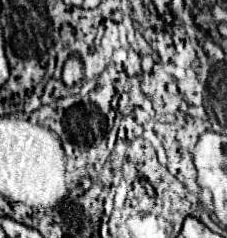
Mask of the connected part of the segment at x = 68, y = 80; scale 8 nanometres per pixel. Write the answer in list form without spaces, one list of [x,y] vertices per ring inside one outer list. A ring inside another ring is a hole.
[[[69,57],[65,67],[63,67],[63,83],[67,87],[73,87],[81,79],[83,79],[83,65],[81,65],[81,61],[77,57]]]

